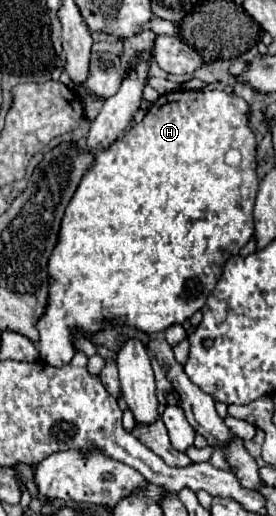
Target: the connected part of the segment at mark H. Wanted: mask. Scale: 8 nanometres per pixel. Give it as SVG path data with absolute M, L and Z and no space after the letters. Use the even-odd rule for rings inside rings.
M177 90L177 92L169 92L157 98L157 102L151 104L151 108L147 110L145 118L131 126L129 132L125 132L125 136L121 140L115 140L115 144L111 144L107 150L99 152L95 164L85 172L75 196L71 198L63 222L61 222L61 230L59 230L59 240L57 246L53 250L53 256L49 260L49 274L53 278L53 284L49 288L49 306L43 314L43 318L37 322L37 330L39 330L39 354L41 360L51 364L51 366L65 366L71 362L73 354L77 352L71 338L73 338L73 328L77 328L81 334L93 334L99 328L99 322L105 320L115 320L119 324L127 324L127 326L135 326L147 334L155 334L155 332L163 332L165 328L169 328L171 324L183 324L187 318L191 318L191 314L195 314L197 310L201 310L207 302L207 296L213 292L219 274L223 272L223 264L227 262L227 258L231 258L233 254L239 254L239 250L253 238L255 234L255 224L253 224L253 204L255 204L255 190L259 190L259 178L257 178L257 142L253 140L253 132L249 128L249 106L243 98L223 92L223 90ZM237 148L241 152L241 162L239 166L231 166L225 162L225 154Z

